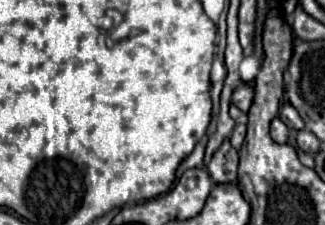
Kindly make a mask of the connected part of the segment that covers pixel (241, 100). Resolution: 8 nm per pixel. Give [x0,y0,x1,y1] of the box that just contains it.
[232,84,254,112]

